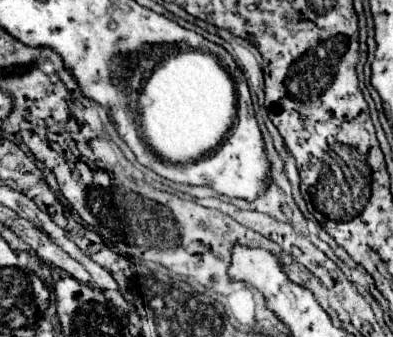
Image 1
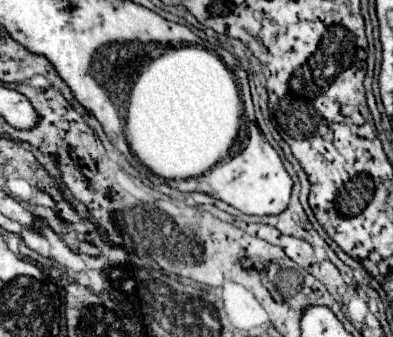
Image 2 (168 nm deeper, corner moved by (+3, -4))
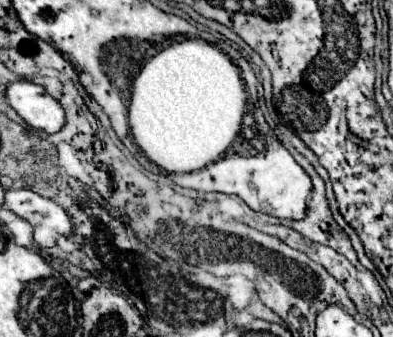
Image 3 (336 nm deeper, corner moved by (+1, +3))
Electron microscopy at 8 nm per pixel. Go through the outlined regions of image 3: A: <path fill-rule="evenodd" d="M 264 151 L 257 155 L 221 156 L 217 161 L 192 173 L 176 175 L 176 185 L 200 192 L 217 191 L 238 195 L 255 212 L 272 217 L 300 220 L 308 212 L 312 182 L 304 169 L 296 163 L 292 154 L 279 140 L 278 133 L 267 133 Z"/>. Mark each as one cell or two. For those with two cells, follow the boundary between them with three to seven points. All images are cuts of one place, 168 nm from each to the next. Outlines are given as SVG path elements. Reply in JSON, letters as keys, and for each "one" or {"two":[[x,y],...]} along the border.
{"A":"one"}

